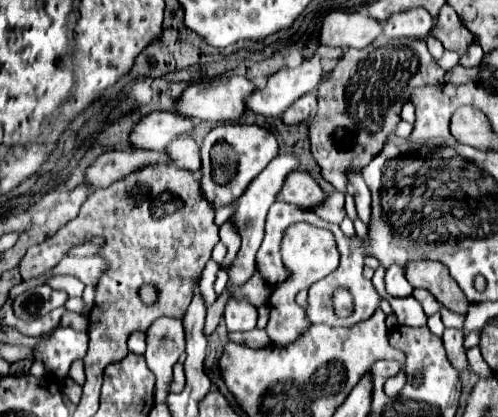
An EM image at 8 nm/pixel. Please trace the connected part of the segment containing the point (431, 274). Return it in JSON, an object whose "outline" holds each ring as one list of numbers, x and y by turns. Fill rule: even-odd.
{"outline":[[414,261,406,269,406,279,412,281,414,287,422,287,432,293,432,297,442,303,446,309,464,315,468,309,468,299,458,287,458,283,450,277,448,269,436,261]]}

